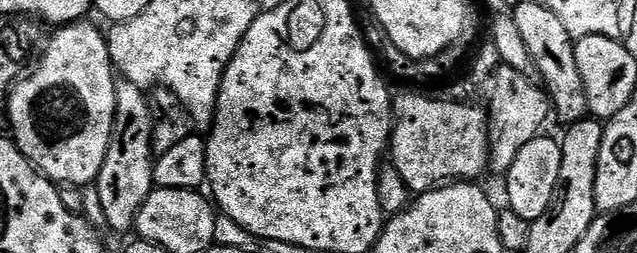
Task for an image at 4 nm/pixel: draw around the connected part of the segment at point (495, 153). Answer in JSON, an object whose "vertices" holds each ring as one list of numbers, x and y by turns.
{"vertices":[[503,64,497,66,492,73,492,114,490,110,487,169,500,176,507,175,514,160,518,160,518,152,522,152,522,148,526,148,526,144,541,133,540,125,547,120,548,114,550,115,549,95,532,81,529,75]]}

